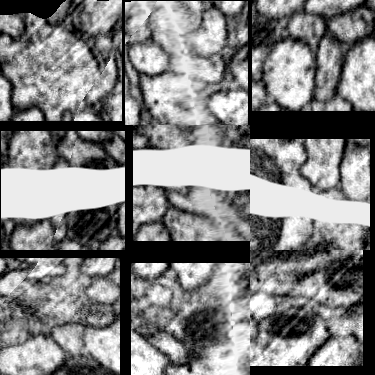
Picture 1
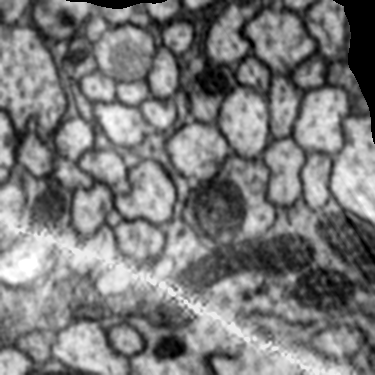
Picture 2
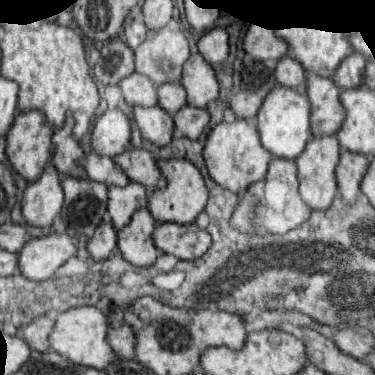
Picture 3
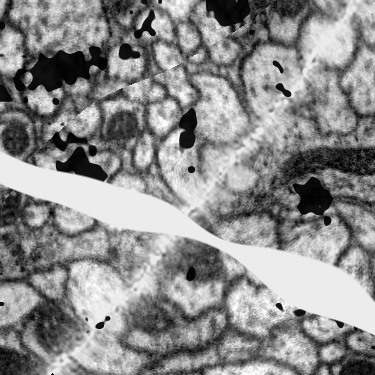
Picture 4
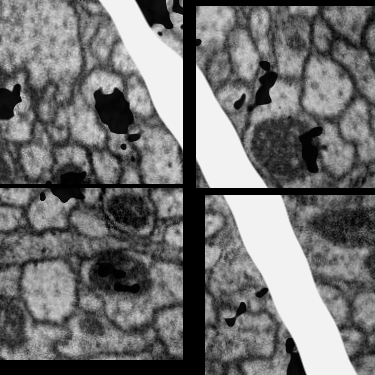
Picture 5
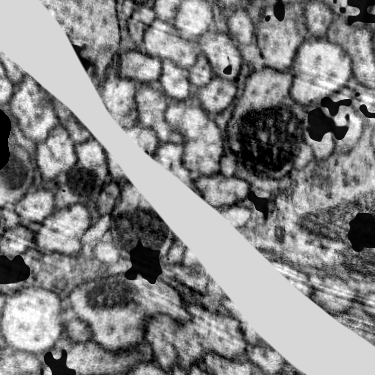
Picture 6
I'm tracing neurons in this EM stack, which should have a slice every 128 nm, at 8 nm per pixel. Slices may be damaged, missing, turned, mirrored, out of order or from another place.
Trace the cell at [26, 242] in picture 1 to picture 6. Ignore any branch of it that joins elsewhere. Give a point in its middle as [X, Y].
[58, 154]

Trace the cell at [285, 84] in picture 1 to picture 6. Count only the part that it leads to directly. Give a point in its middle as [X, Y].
[321, 70]

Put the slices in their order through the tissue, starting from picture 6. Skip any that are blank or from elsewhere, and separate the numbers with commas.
6, 5, 4, 3, 2, 1

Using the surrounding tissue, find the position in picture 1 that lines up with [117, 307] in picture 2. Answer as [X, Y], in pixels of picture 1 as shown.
[148, 316]

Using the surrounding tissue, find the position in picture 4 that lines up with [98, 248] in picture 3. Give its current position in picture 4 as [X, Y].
[136, 165]

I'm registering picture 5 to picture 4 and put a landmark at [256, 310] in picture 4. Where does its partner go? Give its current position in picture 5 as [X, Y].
[220, 356]

